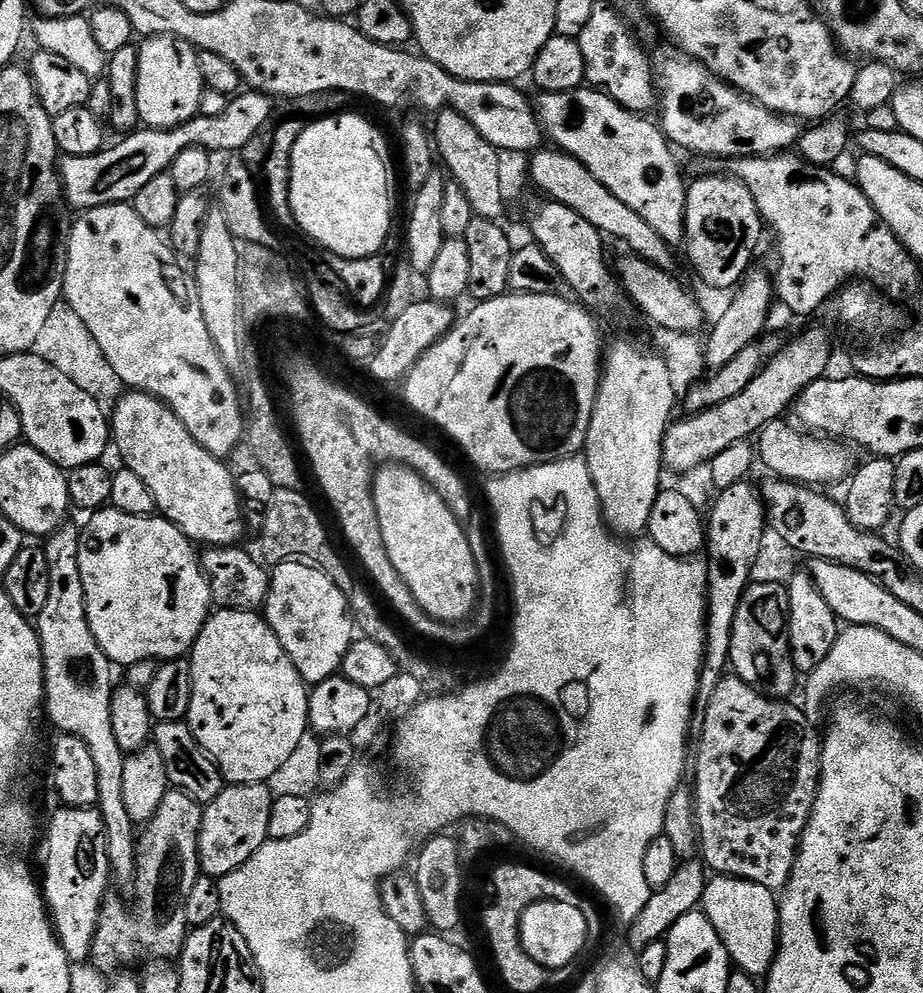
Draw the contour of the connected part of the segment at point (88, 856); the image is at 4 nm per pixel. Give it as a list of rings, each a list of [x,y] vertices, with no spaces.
[[[60,806],[57,809],[52,816],[52,821],[48,824],[48,857],[44,860],[42,891],[44,901],[48,903],[52,924],[56,927],[56,936],[62,942],[62,950],[66,950],[68,959],[73,962],[87,961],[92,955],[92,943],[100,921],[100,908],[109,895],[110,869],[108,867],[106,830],[104,829],[104,820],[96,808]]]

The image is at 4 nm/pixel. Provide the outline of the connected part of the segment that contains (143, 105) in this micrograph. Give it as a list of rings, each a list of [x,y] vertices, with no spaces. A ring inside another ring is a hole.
[[[150,36],[138,48],[138,114],[146,128],[176,128],[200,112],[200,103],[206,87],[200,69],[200,52],[190,42],[177,36]]]

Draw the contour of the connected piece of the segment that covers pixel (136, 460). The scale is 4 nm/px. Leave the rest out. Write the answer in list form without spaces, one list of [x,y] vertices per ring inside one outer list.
[[[125,391],[110,413],[110,436],[124,459],[123,467],[134,470],[150,486],[159,515],[177,524],[189,540],[218,548],[241,543],[242,501],[233,469],[221,457],[198,446],[172,408],[148,392]]]

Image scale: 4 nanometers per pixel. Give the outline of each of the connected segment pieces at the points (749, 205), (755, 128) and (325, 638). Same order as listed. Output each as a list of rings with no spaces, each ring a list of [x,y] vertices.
[[[731,174],[725,176],[704,176],[687,185],[688,197],[684,211],[683,251],[688,251],[688,260],[704,284],[712,288],[735,289],[753,267],[752,255],[760,244],[760,235],[766,232],[766,225],[760,218],[756,199],[742,181]]]
[[[679,50],[671,51],[658,64],[658,123],[663,128],[664,135],[677,149],[685,148],[688,152],[698,152],[702,156],[728,156],[727,158],[771,156],[791,149],[799,141],[802,124],[796,117],[779,116],[776,112],[766,110],[766,106],[720,80],[706,65],[699,64]]]
[[[285,560],[275,565],[270,572],[268,599],[262,605],[262,615],[274,630],[278,642],[282,642],[290,662],[294,662],[305,684],[321,684],[343,669],[346,650],[350,650],[354,639],[354,617],[350,611],[349,597],[321,568],[298,560]]]

